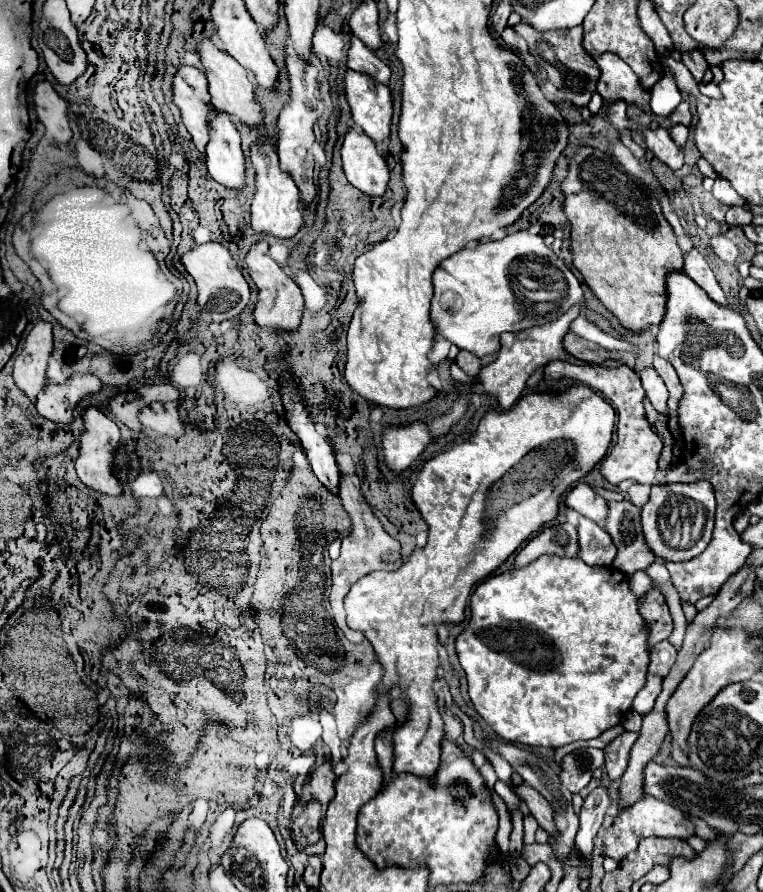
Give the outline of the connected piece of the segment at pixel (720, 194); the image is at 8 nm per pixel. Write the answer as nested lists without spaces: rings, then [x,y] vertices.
[[[720,176],[714,180],[712,194],[714,194],[716,200],[720,200],[720,202],[724,202],[724,204],[730,204],[730,206],[744,206],[744,204],[746,204],[746,200],[732,190],[732,186],[728,184],[728,180],[724,180],[724,178],[720,178]]]

